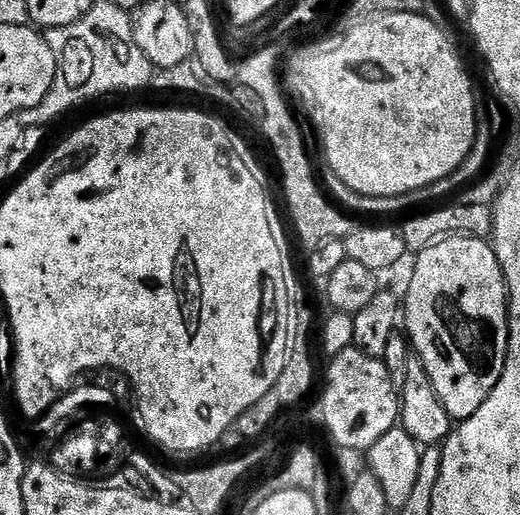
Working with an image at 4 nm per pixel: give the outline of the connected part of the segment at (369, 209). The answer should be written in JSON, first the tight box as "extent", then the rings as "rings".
{"extent":[323,126,493,217],"rings":[[[482,126],[480,130],[478,130],[477,139],[473,143],[471,153],[463,161],[463,165],[459,165],[459,169],[455,169],[455,173],[451,173],[443,181],[435,181],[423,189],[415,189],[415,193],[407,193],[399,197],[367,197],[363,193],[355,193],[355,189],[351,189],[347,185],[343,185],[343,181],[339,181],[339,177],[335,177],[335,173],[330,170],[324,172],[325,179],[323,175],[323,187],[324,190],[349,213],[358,211],[361,215],[401,215],[400,217],[420,215],[430,210],[434,205],[441,205],[446,201],[452,200],[454,196],[456,196],[453,195],[456,191],[461,191],[468,183],[475,182],[476,179],[484,173],[485,166],[488,165],[489,158],[491,158],[492,155],[493,131],[489,127]]]}

